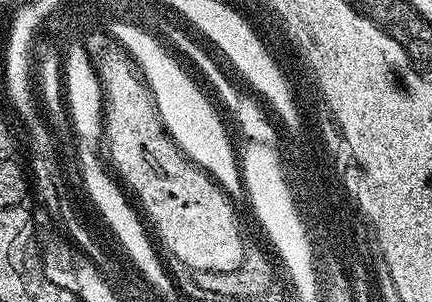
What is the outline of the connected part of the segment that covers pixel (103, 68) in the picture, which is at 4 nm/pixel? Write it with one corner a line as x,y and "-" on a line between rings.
106,45
104,49
96,50
93,62
99,83
103,86
102,138
105,140
106,154
107,151
111,154
110,166
113,171
115,166
114,174
130,181
133,189
139,190
141,205
147,206
149,217
157,224
157,233
165,240
165,245
172,247
173,253
181,256
181,261
186,261
196,269
226,269
228,265
235,264
235,225
239,219
227,223
227,207
233,201
207,172
192,163
172,141
159,116
155,97
135,66
134,59
121,52
119,47

